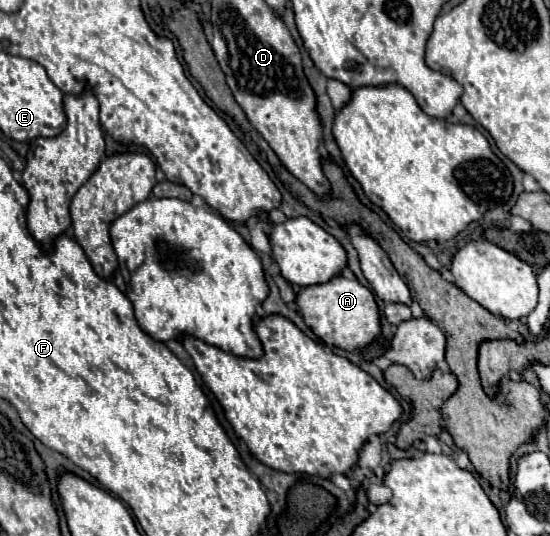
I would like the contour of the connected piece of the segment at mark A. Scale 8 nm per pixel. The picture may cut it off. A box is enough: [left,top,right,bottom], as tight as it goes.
[297,275,381,351]

